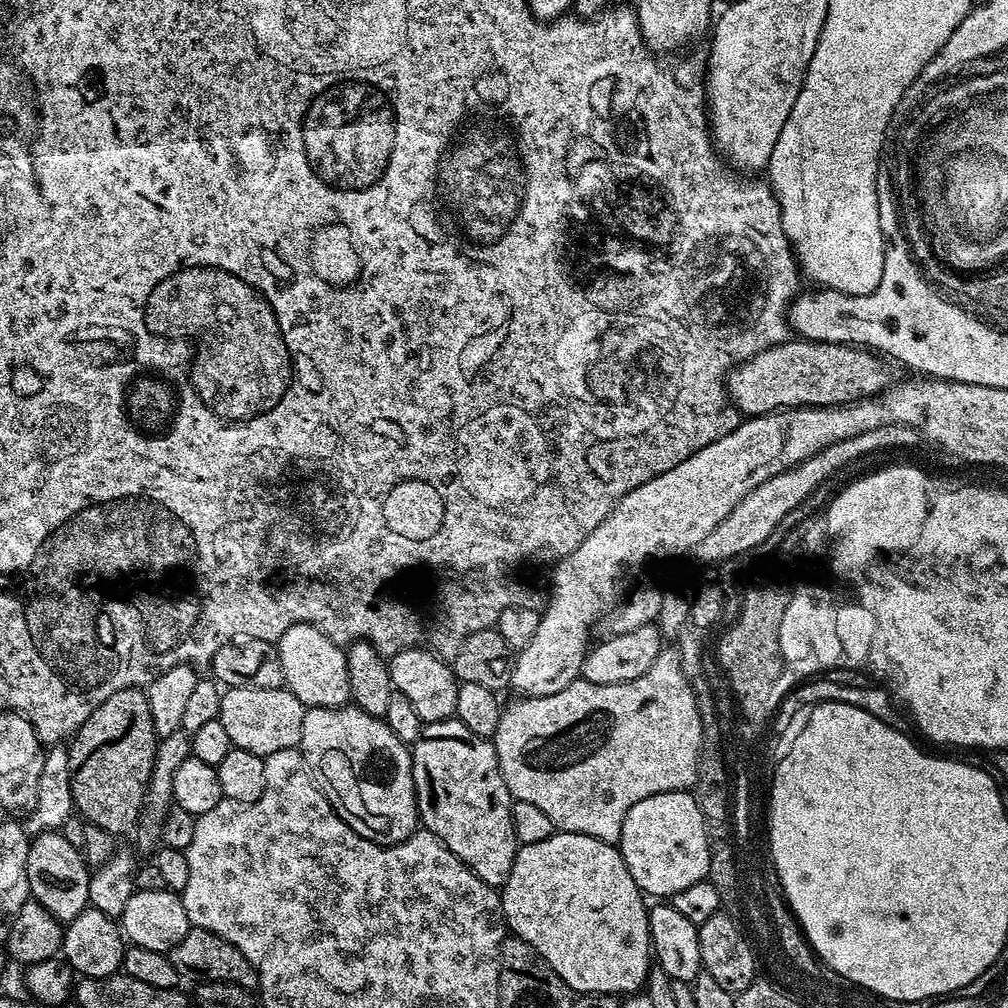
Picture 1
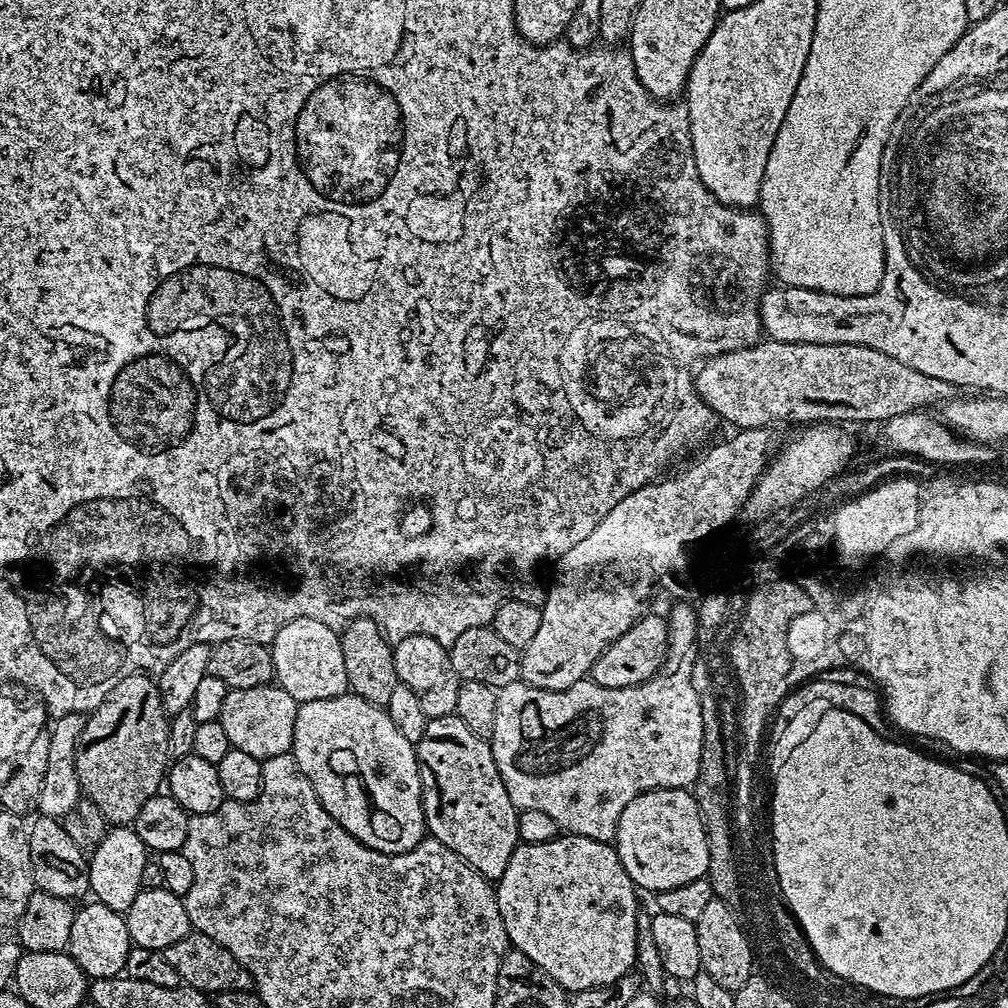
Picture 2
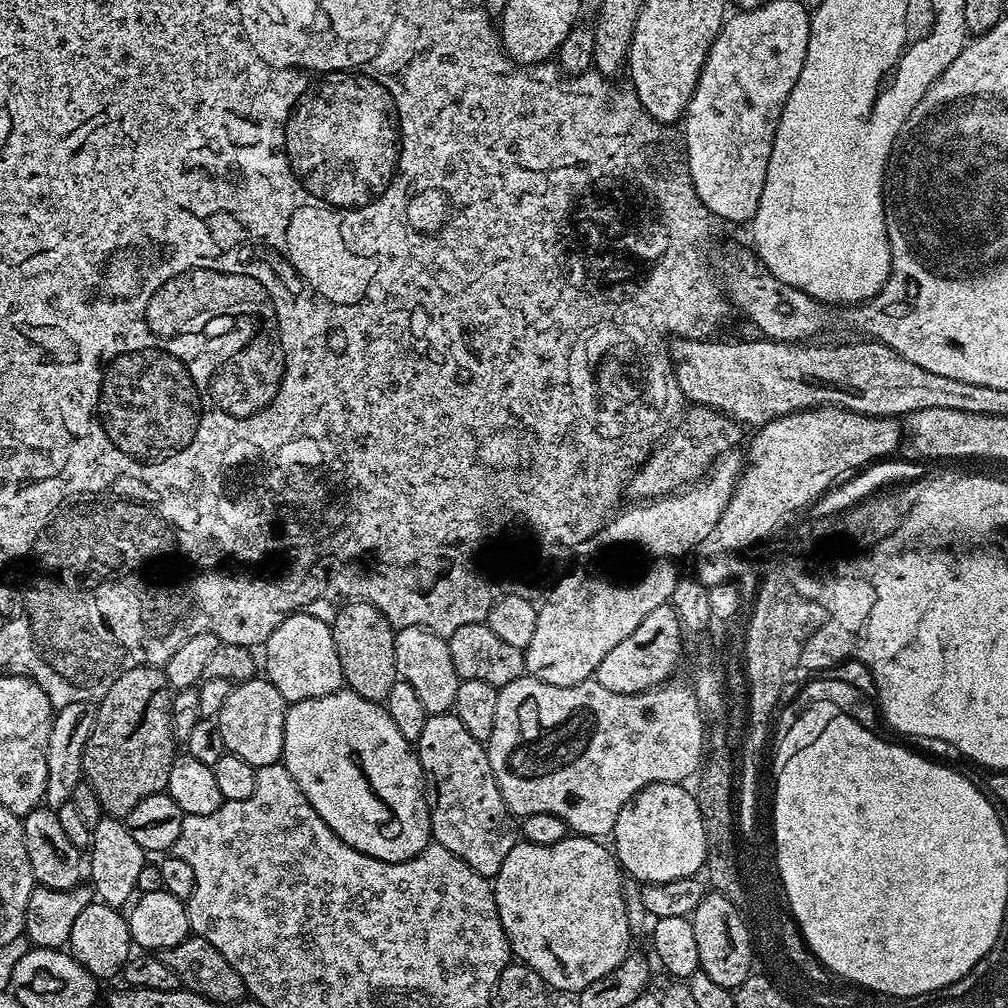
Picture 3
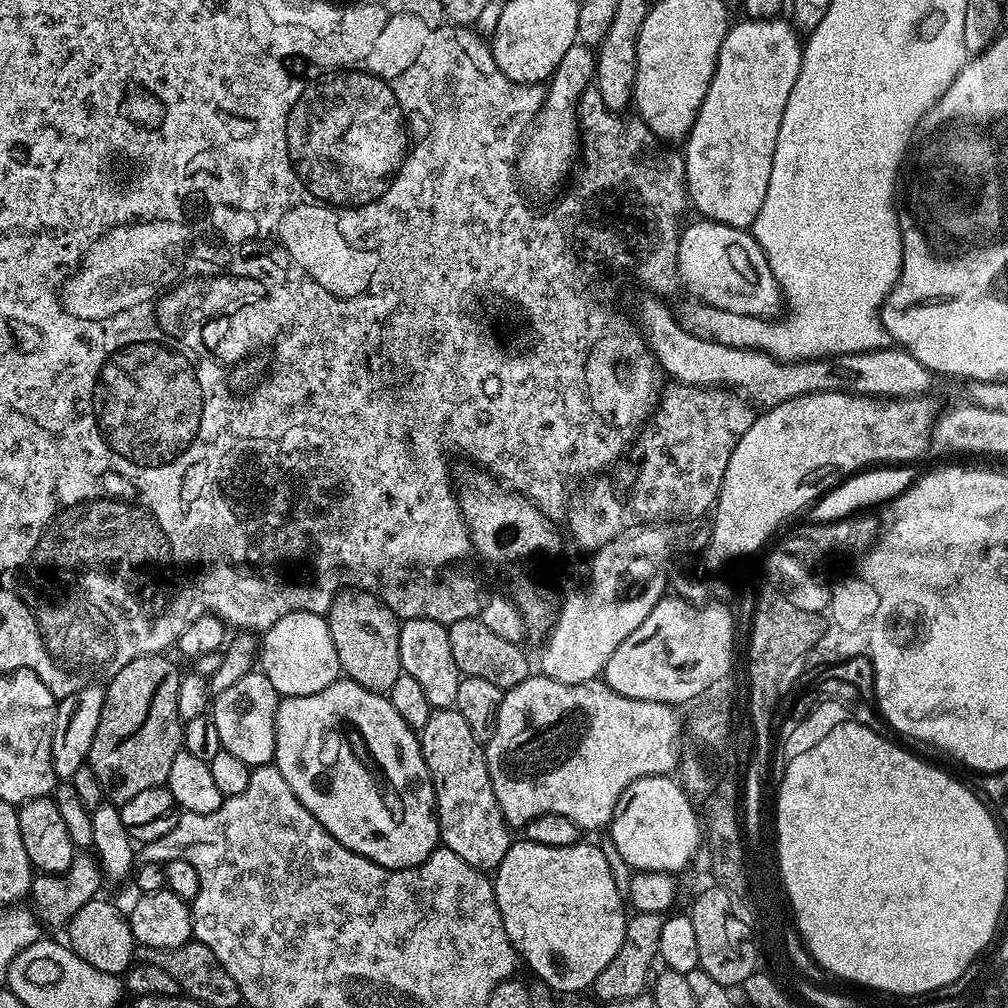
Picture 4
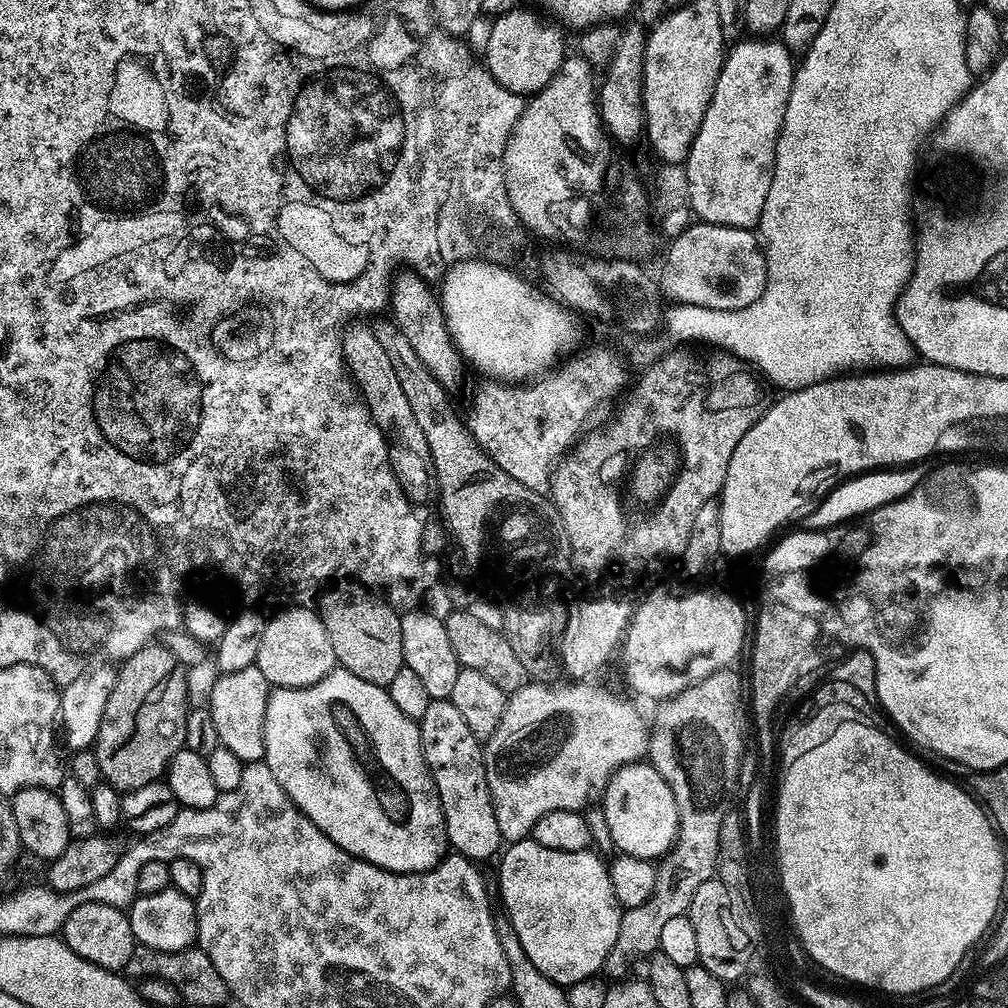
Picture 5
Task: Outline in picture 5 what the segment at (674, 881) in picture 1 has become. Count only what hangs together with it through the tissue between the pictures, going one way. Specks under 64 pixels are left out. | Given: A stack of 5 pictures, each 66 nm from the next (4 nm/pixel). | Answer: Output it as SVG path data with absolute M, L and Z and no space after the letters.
M648 762L628 764L612 776L602 794L602 811L615 847L625 856L659 861L672 851L680 834L674 790Z

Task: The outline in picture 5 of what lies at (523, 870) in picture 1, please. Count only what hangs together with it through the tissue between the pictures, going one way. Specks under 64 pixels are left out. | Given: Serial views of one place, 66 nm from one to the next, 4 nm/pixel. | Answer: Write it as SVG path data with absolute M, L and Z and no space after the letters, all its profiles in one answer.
M531 838L509 843L499 857L503 915L514 926L526 958L561 986L593 979L618 938L622 909L610 882L609 865L599 859L592 850L550 850Z

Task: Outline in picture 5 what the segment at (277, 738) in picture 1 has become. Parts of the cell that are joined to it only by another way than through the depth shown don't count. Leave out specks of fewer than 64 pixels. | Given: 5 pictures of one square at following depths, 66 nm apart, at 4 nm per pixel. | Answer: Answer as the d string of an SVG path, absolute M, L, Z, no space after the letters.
M255 666L246 670L236 670L234 674L221 675L214 682L214 694L210 694L207 710L214 718L220 743L226 746L226 750L234 750L234 754L238 754L238 758L242 758L245 762L264 758L264 723L269 691L270 685L266 674L262 674L262 670L258 670Z

